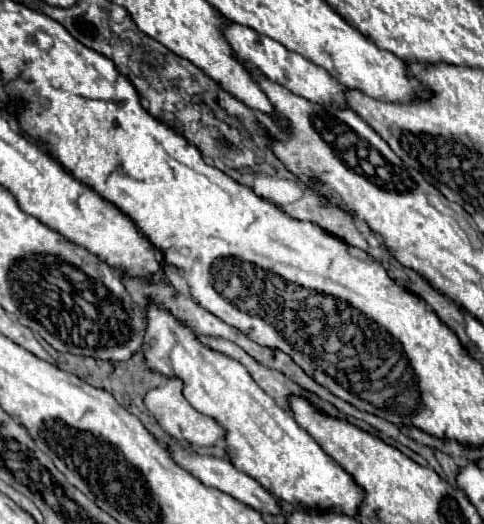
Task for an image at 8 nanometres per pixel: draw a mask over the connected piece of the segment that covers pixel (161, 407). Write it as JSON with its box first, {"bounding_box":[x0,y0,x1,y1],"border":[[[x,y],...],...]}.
{"bounding_box":[144,379,226,447],"border":[[[168,379],[166,385],[152,389],[146,399],[144,399],[148,411],[158,419],[158,423],[162,425],[162,429],[174,437],[176,441],[188,441],[192,445],[200,445],[200,447],[212,447],[216,445],[218,439],[224,439],[226,429],[214,421],[212,417],[206,417],[204,413],[196,411],[182,395],[182,381],[180,379]]]}

